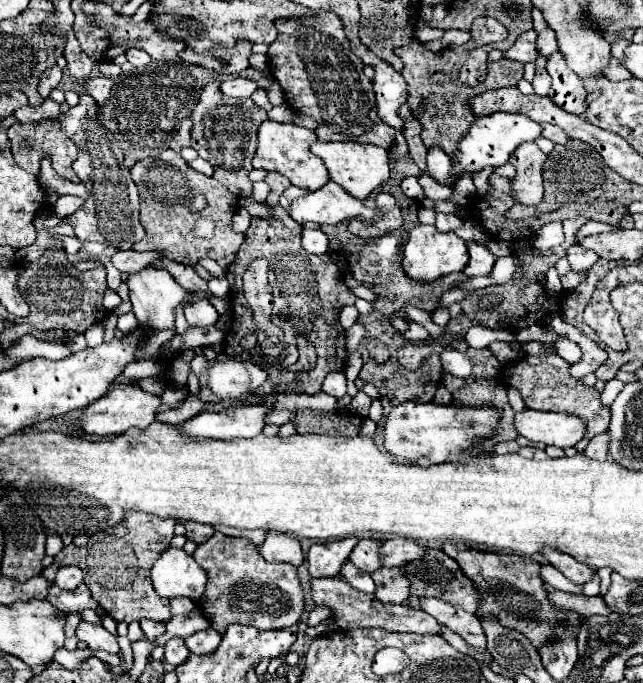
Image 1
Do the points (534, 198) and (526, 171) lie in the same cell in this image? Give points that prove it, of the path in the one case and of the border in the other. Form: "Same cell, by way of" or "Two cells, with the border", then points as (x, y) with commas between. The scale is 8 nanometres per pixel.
Same cell, by way of (525, 185)

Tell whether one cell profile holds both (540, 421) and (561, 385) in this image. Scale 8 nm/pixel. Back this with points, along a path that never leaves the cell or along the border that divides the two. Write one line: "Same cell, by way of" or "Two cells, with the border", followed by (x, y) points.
Two cells, with the border (526, 409), (540, 411), (568, 411), (572, 412), (573, 414), (580, 415), (580, 417), (583, 417), (586, 422), (586, 432), (583, 439)

